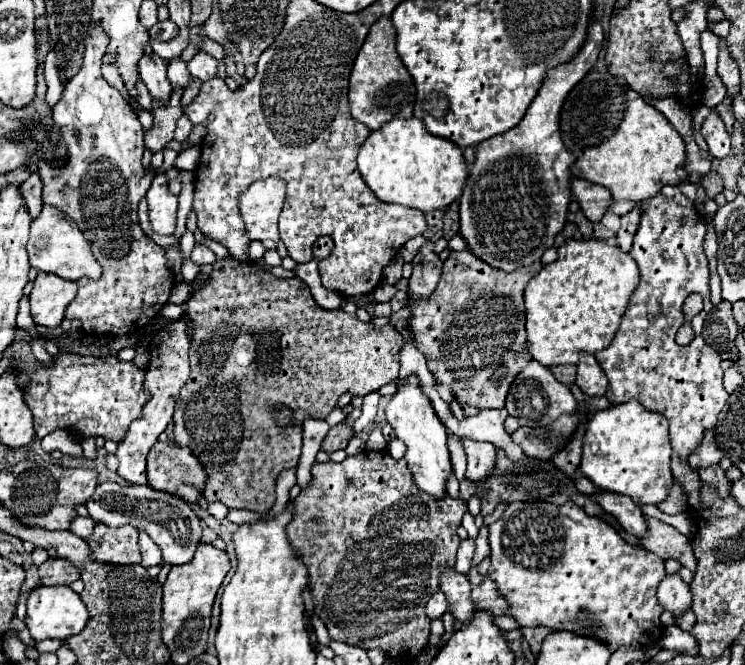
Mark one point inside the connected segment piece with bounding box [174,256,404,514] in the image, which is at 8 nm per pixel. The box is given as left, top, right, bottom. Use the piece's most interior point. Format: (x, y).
(258, 342)

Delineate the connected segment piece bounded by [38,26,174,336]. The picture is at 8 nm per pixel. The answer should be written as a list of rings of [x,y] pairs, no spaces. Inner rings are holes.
[[[100,26],[90,28],[90,34],[86,38],[86,54],[84,54],[84,64],[80,72],[64,86],[62,100],[54,108],[54,122],[62,130],[62,140],[68,146],[70,160],[64,168],[50,168],[48,162],[38,164],[38,176],[42,178],[42,196],[44,204],[50,204],[64,214],[68,214],[82,234],[86,236],[96,260],[102,264],[102,278],[92,282],[88,278],[78,280],[78,294],[72,300],[72,304],[66,308],[66,318],[68,320],[80,320],[82,330],[86,334],[112,334],[112,336],[124,336],[124,334],[134,334],[142,326],[146,326],[158,312],[160,308],[168,302],[168,296],[174,286],[172,272],[166,266],[166,254],[164,248],[160,248],[154,240],[150,240],[140,224],[138,224],[138,204],[146,196],[154,170],[142,164],[144,156],[144,130],[126,102],[126,98],[110,86],[102,72],[102,58],[106,54],[110,38],[106,38],[106,32]]]

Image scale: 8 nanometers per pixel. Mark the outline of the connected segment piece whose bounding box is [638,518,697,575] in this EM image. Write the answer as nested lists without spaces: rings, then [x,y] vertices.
[[[646,518],[648,532],[638,538],[640,546],[644,550],[650,550],[662,560],[674,559],[688,568],[692,574],[695,574],[697,561],[692,552],[692,542],[684,534],[680,534],[676,528],[656,520],[656,518]]]

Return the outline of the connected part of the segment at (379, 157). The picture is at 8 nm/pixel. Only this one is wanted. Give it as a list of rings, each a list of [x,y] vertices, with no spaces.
[[[394,118],[372,132],[360,146],[358,172],[378,200],[422,212],[446,210],[460,198],[468,176],[462,150],[446,138],[432,136],[418,118]]]

